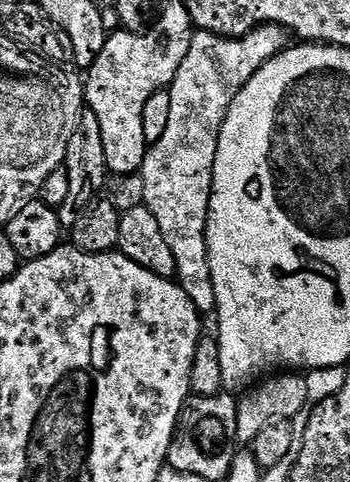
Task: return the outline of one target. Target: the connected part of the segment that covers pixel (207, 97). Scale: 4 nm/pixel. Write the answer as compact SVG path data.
M263 26L243 37L217 37L215 33L195 32L188 55L168 89L172 99L168 131L147 148L140 170L146 184L146 209L156 215L156 223L160 223L160 231L164 231L164 240L172 247L172 255L176 255L176 280L203 315L213 314L218 308L206 242L218 132L222 130L234 96L247 85L257 69L287 48L286 37L278 26Z

